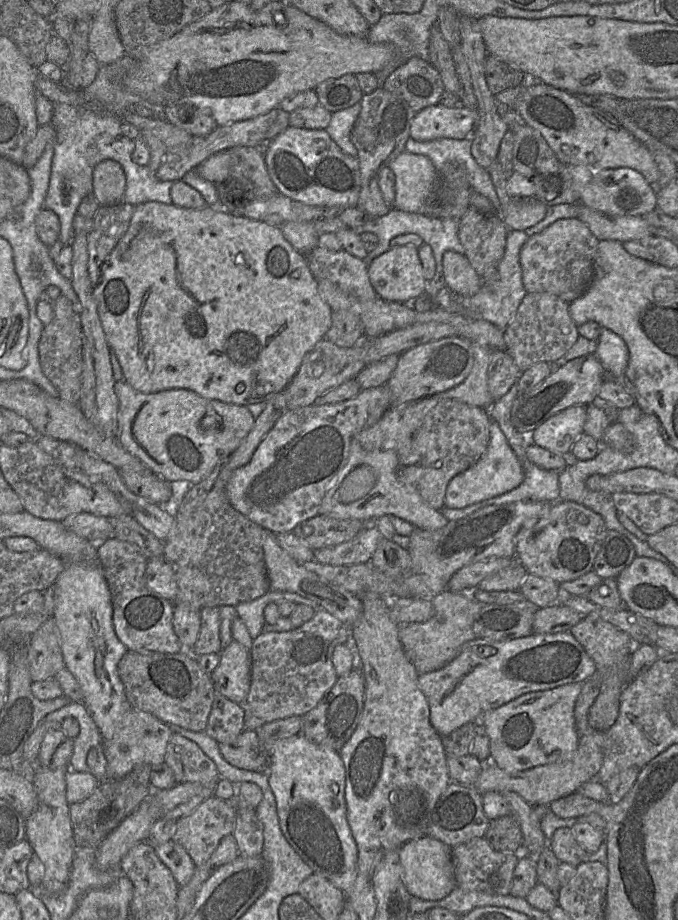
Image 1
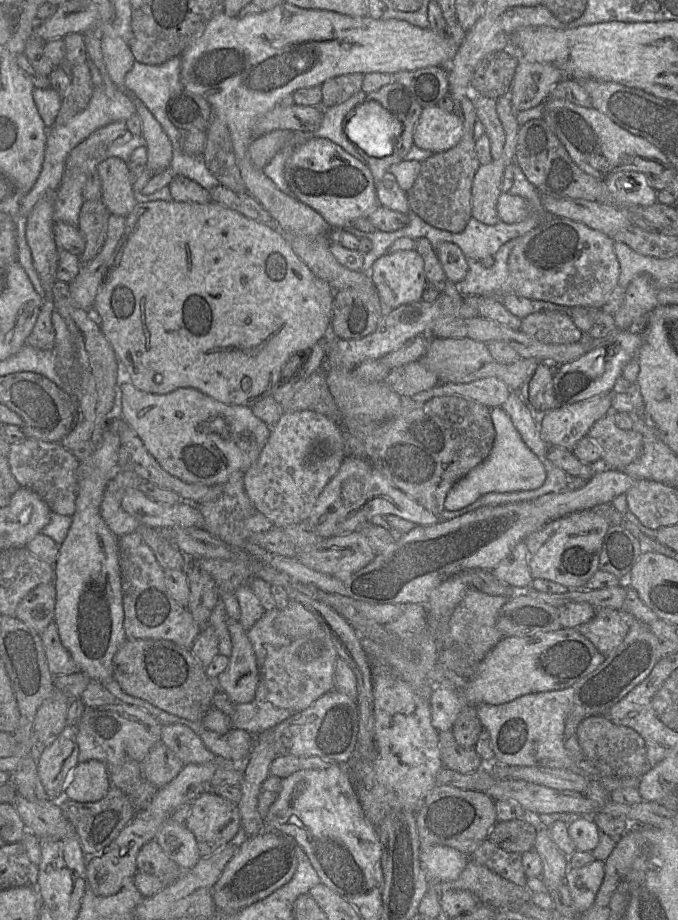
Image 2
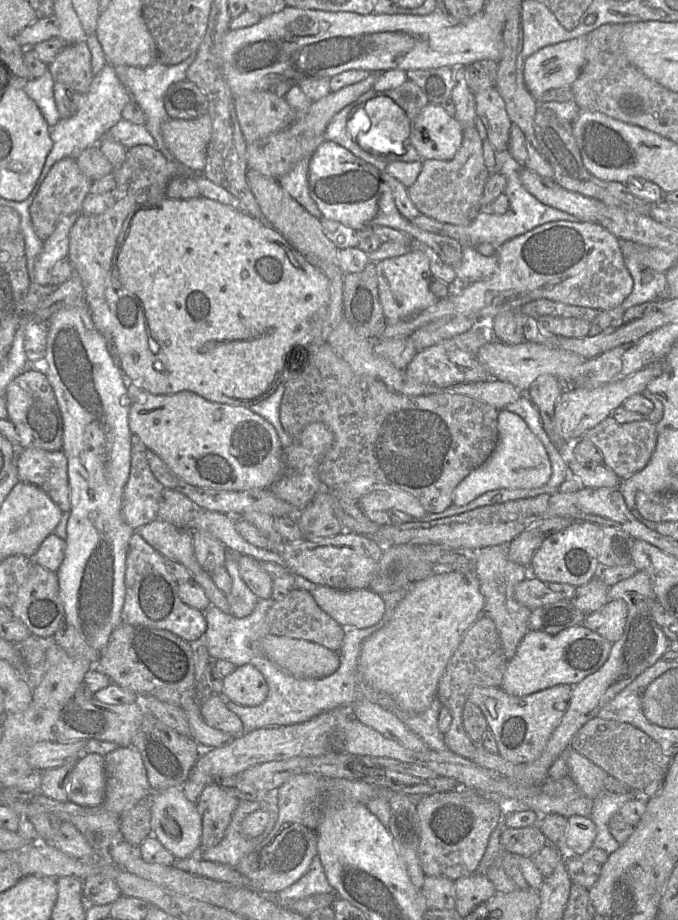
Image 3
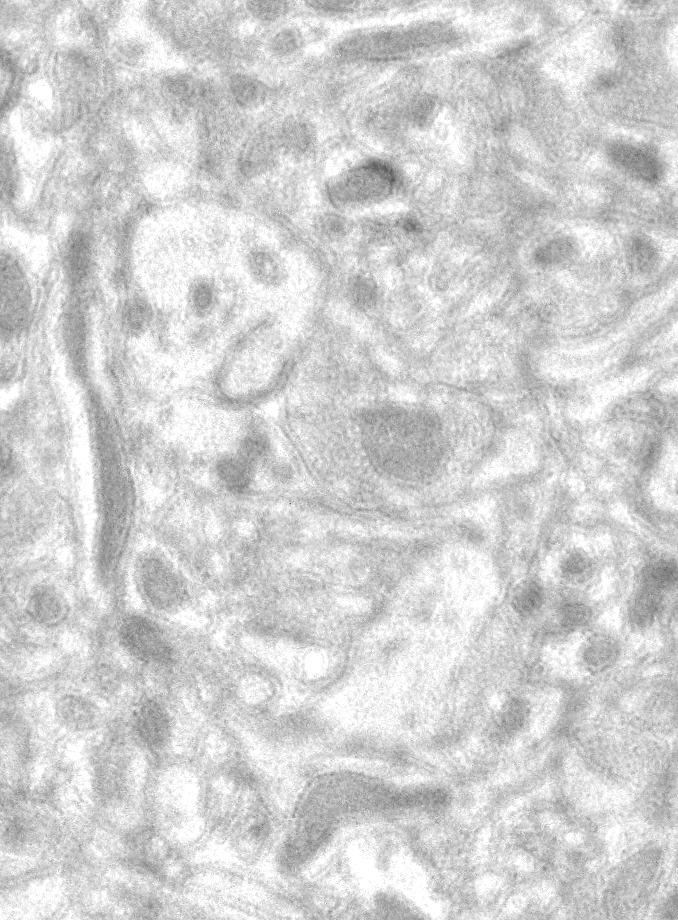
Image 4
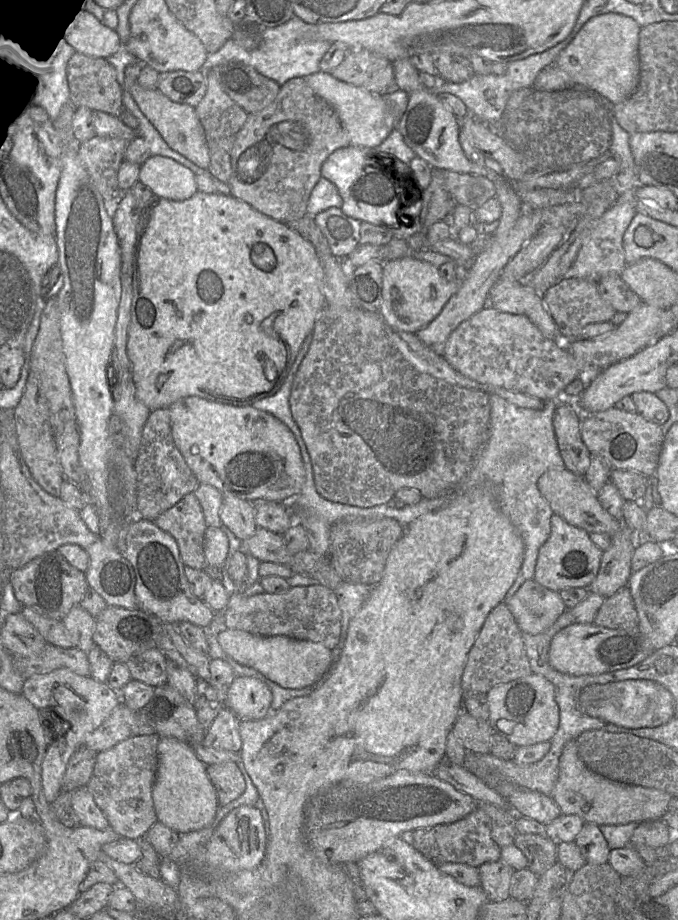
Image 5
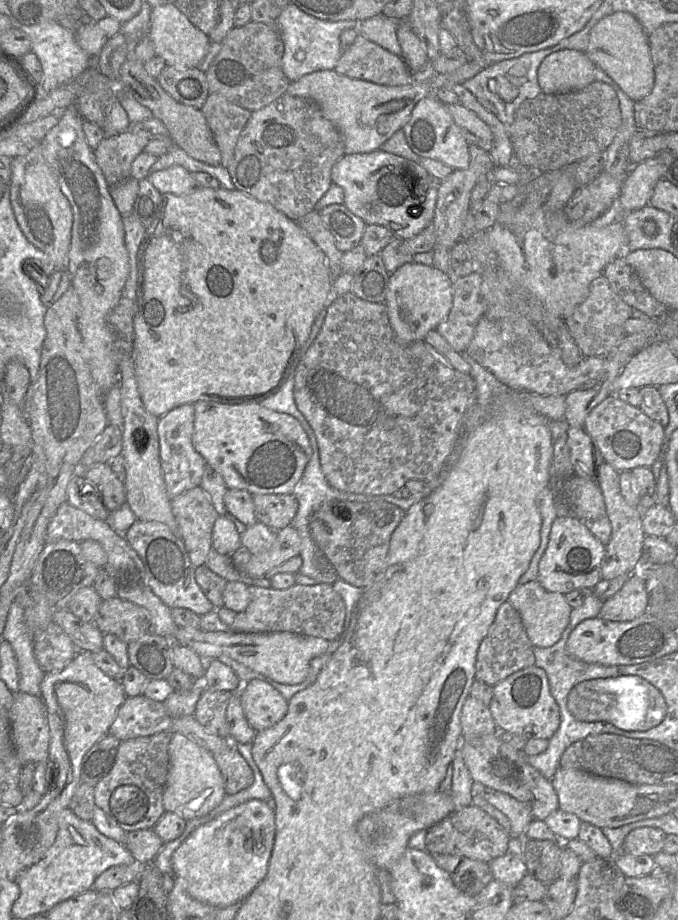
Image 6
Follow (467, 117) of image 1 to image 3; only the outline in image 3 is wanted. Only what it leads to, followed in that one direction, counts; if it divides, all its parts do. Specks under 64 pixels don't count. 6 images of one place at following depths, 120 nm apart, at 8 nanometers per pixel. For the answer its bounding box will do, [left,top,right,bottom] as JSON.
[410,103,463,160]

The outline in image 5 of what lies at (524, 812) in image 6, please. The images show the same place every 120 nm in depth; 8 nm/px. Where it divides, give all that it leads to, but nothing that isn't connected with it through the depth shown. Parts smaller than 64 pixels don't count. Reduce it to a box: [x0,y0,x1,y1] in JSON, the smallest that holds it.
[433,761,510,809]

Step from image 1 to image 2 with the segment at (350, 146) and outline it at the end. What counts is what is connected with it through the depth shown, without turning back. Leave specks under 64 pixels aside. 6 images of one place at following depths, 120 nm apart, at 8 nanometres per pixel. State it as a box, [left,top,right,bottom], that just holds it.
[314,90,367,164]

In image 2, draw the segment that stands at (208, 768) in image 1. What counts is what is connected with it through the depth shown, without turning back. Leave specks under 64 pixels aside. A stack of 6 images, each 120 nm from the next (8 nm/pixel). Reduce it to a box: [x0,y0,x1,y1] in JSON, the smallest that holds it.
[161,725,217,765]

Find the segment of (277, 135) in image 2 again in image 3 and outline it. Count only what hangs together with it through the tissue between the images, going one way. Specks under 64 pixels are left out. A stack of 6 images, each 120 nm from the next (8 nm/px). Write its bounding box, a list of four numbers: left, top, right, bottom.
[302,72,380,134]

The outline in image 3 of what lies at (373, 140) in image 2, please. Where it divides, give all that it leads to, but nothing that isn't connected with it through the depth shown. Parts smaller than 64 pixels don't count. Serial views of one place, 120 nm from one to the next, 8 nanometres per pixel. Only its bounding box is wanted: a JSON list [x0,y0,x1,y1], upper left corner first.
[356,96,410,154]

